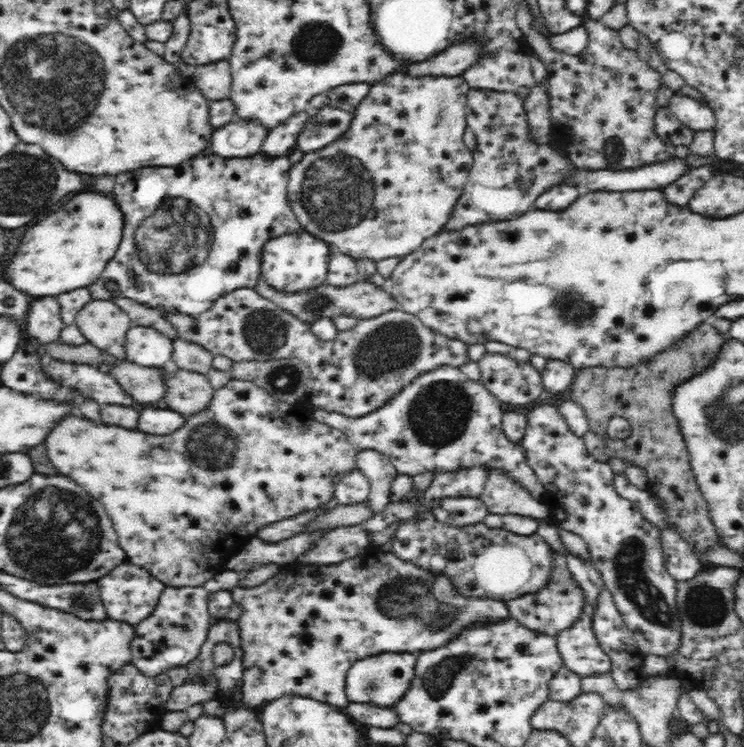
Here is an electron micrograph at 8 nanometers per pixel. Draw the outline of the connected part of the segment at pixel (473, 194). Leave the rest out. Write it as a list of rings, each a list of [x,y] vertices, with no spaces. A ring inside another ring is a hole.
[[[470,88],[466,95],[465,121],[476,135],[476,148],[473,152],[473,165],[460,198],[456,201],[450,220],[443,226],[446,229],[461,229],[466,225],[492,222],[501,219],[513,219],[527,210],[535,208],[535,200],[548,188],[568,183],[576,176],[578,168],[570,158],[554,149],[550,144],[539,144],[532,139],[528,111],[524,107],[524,98],[510,92],[496,92]]]

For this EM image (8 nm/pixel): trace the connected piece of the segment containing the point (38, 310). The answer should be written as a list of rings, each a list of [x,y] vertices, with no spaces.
[[[39,297],[30,304],[26,318],[26,333],[33,342],[53,341],[59,338],[65,327],[60,315],[60,301],[58,298]]]

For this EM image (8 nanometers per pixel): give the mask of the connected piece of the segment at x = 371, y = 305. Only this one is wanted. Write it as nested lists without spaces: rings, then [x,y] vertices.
[[[261,278],[255,290],[264,296],[264,298],[271,300],[290,314],[293,314],[298,320],[309,324],[321,318],[328,317],[333,319],[342,315],[365,319],[398,308],[397,302],[388,294],[387,287],[376,287],[369,280],[360,280],[355,283],[350,284],[350,286],[340,286],[339,288],[338,286],[324,282],[324,284],[316,286],[316,288],[307,288],[300,292],[281,292],[269,286]]]

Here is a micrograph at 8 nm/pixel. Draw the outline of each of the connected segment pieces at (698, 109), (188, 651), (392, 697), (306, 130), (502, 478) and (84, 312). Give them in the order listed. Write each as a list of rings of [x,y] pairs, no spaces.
[[[676,91],[668,103],[670,112],[688,128],[704,131],[713,130],[716,125],[714,111],[702,101],[697,102],[694,98]]]
[[[226,569],[218,575],[206,579],[201,585],[168,586],[160,593],[156,608],[143,622],[133,626],[131,640],[131,661],[145,675],[165,673],[174,667],[186,666],[194,660],[207,640],[210,629],[208,600],[212,593],[231,590],[239,585],[243,574]]]
[[[380,653],[356,661],[347,672],[345,680],[346,696],[349,702],[371,704],[382,708],[391,708],[404,698],[412,686],[415,677],[417,658],[414,653]]]
[[[332,105],[309,110],[302,130],[298,134],[297,149],[314,152],[332,144],[336,137],[347,129],[351,121],[349,111],[340,110]]]
[[[488,468],[488,479],[479,497],[493,514],[520,514],[536,521],[553,520],[552,510],[535,500],[530,492],[520,487],[501,470]]]
[[[90,299],[76,315],[75,323],[92,344],[125,360],[125,330],[135,324],[112,300]]]

